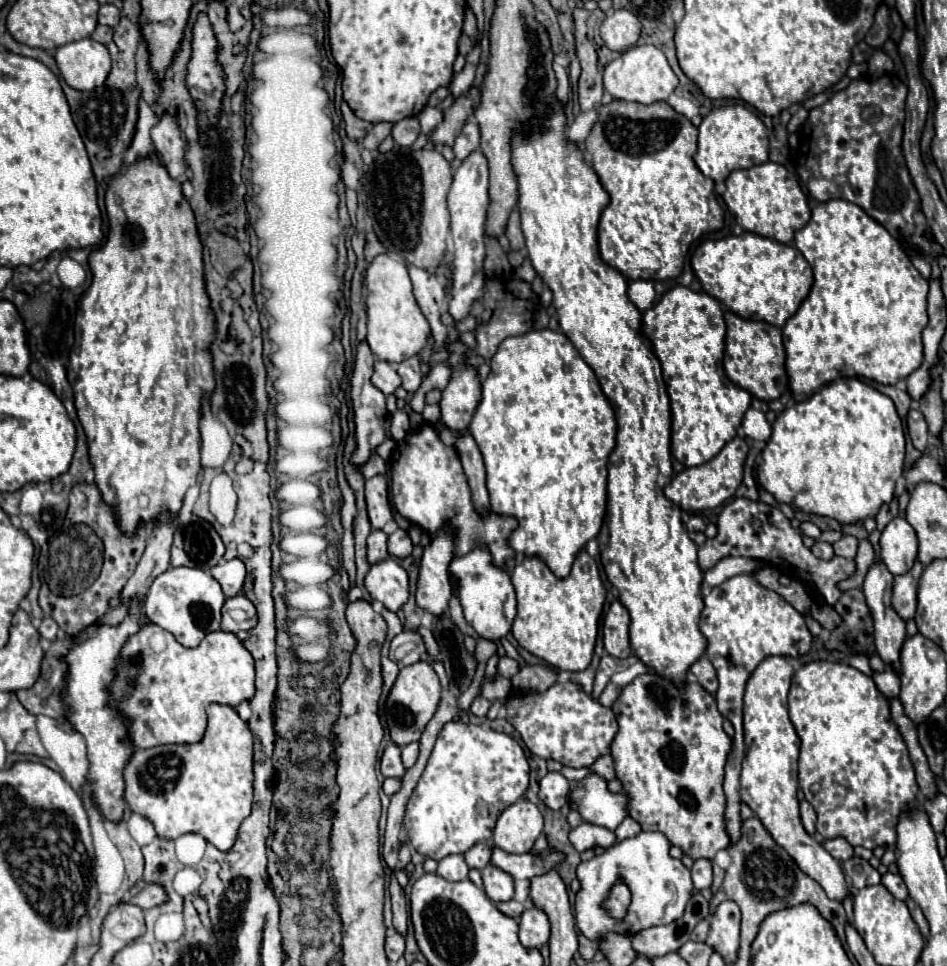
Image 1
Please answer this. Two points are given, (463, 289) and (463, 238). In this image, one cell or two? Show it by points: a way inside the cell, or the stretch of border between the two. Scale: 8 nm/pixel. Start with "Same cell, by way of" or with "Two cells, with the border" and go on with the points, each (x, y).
Same cell, by way of (459, 293)

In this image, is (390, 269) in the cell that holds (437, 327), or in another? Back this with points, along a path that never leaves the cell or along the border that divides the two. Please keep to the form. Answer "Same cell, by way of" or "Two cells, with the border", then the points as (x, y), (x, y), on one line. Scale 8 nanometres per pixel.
Two cells, with the border (407, 264), (416, 301), (430, 324), (431, 334)

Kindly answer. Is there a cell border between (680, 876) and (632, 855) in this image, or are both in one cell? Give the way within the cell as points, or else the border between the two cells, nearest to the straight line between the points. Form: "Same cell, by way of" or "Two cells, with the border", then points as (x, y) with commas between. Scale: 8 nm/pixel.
Same cell, by way of (645, 870)

